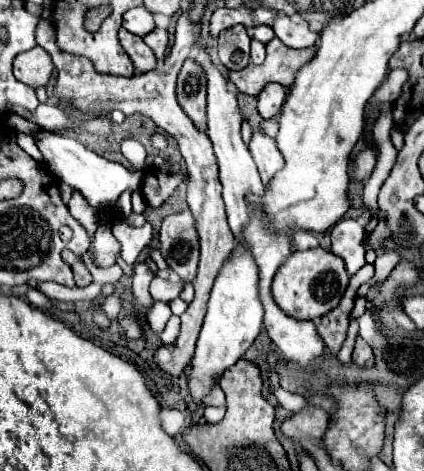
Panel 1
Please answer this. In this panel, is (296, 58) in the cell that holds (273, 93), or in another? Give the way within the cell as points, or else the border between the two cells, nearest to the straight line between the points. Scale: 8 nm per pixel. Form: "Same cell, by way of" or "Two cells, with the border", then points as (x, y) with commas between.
Two cells, with the border (257, 97), (262, 93), (262, 90), (264, 90), (264, 88), (268, 86), (268, 84), (281, 84), (286, 90)

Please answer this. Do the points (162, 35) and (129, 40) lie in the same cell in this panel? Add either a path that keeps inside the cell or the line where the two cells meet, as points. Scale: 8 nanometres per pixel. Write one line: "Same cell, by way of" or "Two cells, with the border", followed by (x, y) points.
Two cells, with the border (143, 37), (144, 42), (151, 48), (151, 51), (154, 51), (155, 59), (157, 59), (158, 62)

